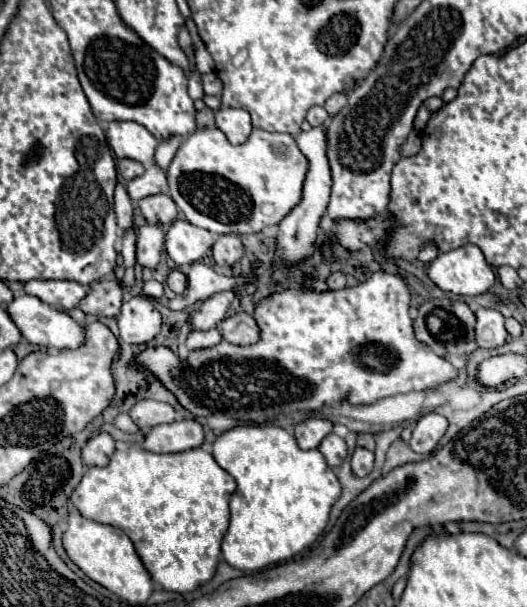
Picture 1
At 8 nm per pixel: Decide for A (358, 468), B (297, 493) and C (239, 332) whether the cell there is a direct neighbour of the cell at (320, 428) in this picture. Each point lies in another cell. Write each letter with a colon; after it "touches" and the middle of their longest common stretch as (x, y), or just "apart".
A: apart
B: touches (297, 444)
C: apart

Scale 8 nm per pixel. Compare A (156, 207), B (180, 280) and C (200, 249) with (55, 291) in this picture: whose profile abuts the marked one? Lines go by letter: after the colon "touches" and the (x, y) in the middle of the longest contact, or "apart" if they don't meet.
A: apart
B: apart
C: apart

